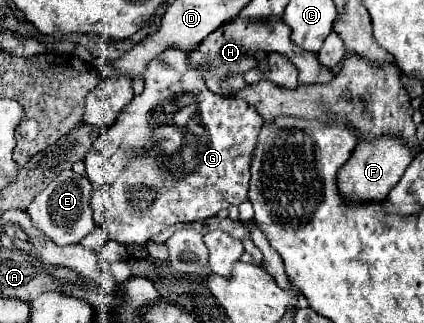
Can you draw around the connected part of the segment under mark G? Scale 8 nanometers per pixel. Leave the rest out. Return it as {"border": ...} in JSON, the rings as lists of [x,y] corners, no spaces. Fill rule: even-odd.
{"border":[[[171,48],[171,50],[163,52],[161,56],[157,56],[157,58],[149,64],[149,68],[147,68],[147,72],[145,72],[145,90],[143,90],[143,94],[141,94],[141,96],[135,96],[135,98],[129,102],[129,106],[119,114],[117,122],[115,122],[111,128],[107,128],[107,132],[103,132],[103,134],[95,140],[95,144],[91,146],[91,150],[87,152],[85,170],[87,170],[87,178],[89,178],[91,184],[93,184],[93,196],[91,196],[91,200],[89,200],[89,206],[91,206],[91,210],[93,210],[93,220],[95,220],[95,224],[101,224],[101,226],[107,230],[109,238],[115,240],[115,242],[119,242],[119,244],[145,244],[151,236],[159,234],[161,230],[165,230],[165,228],[171,226],[171,224],[179,224],[179,222],[185,222],[185,224],[187,224],[187,222],[205,220],[205,218],[215,216],[219,210],[229,208],[231,204],[239,206],[241,202],[247,200],[249,178],[251,178],[249,166],[251,166],[253,150],[255,150],[255,146],[257,146],[259,130],[263,128],[265,120],[263,120],[263,116],[259,116],[259,114],[255,112],[255,108],[253,108],[251,104],[247,104],[247,102],[243,102],[243,100],[239,100],[239,98],[223,98],[223,96],[219,96],[219,94],[213,94],[213,92],[205,86],[205,80],[203,80],[203,76],[201,76],[201,72],[199,72],[197,68],[189,68],[189,54],[191,54],[191,52],[183,52],[183,50],[173,50],[173,48]],[[179,94],[193,94],[195,100],[197,100],[197,106],[199,106],[199,114],[195,114],[193,120],[191,120],[187,126],[175,126],[175,124],[169,122],[169,120],[165,120],[165,122],[157,120],[159,116],[155,114],[155,110],[157,110],[159,106],[163,106],[165,102],[177,98]]]}

